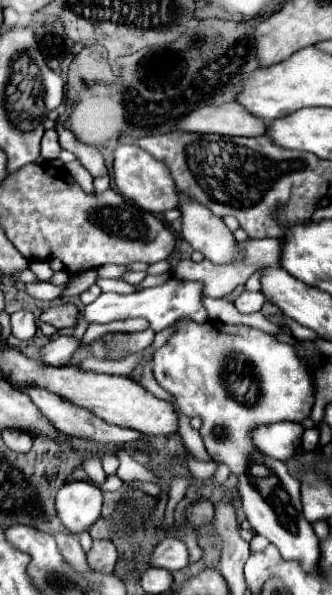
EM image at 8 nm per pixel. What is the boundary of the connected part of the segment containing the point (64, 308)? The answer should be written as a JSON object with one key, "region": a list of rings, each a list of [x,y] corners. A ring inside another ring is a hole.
{"region":[[[63,302],[63,304],[47,308],[41,314],[41,322],[53,324],[55,328],[71,328],[77,324],[77,316],[79,316],[79,308],[71,302]]]}

